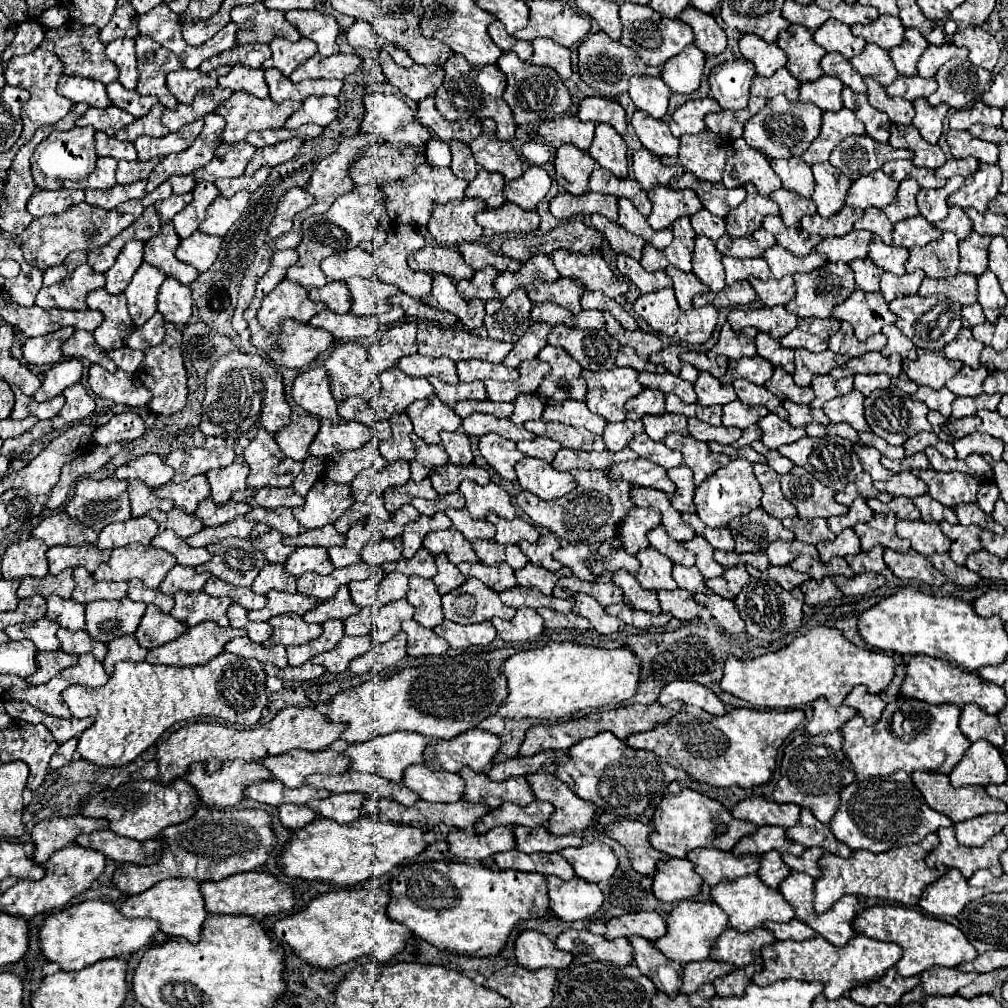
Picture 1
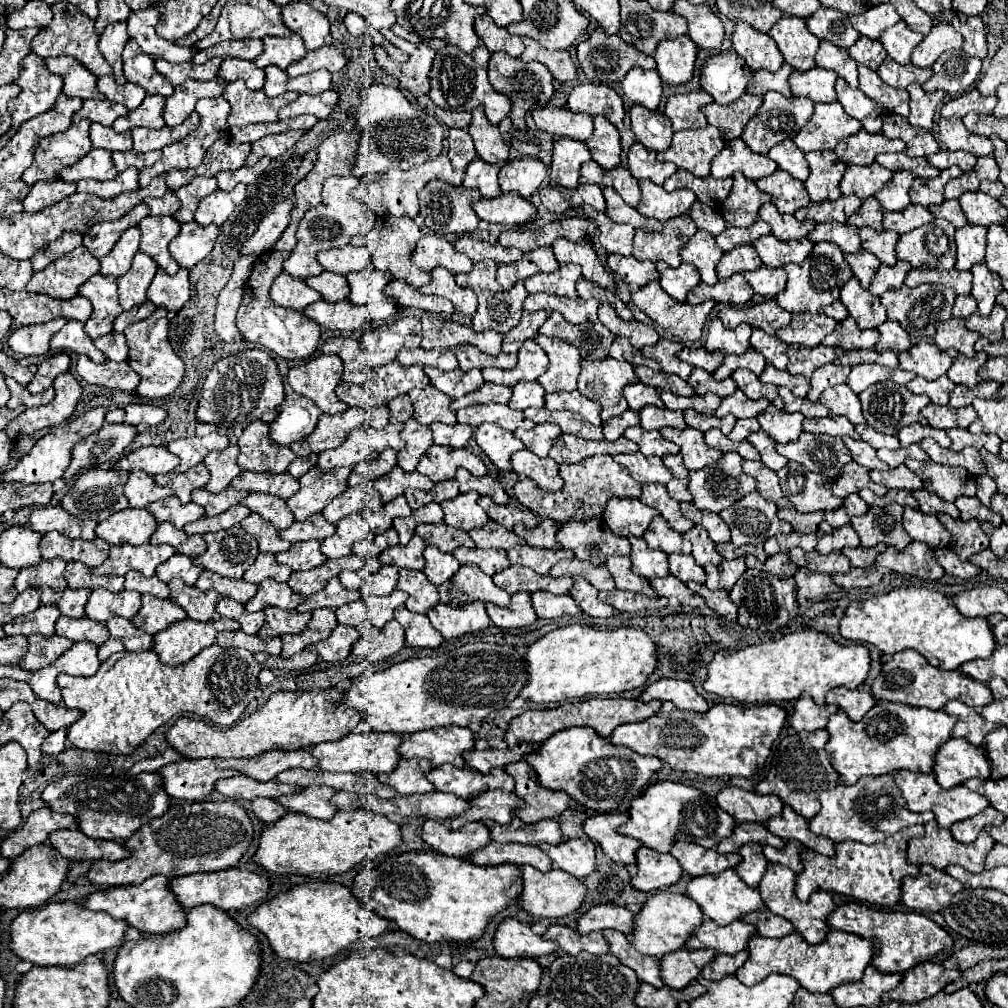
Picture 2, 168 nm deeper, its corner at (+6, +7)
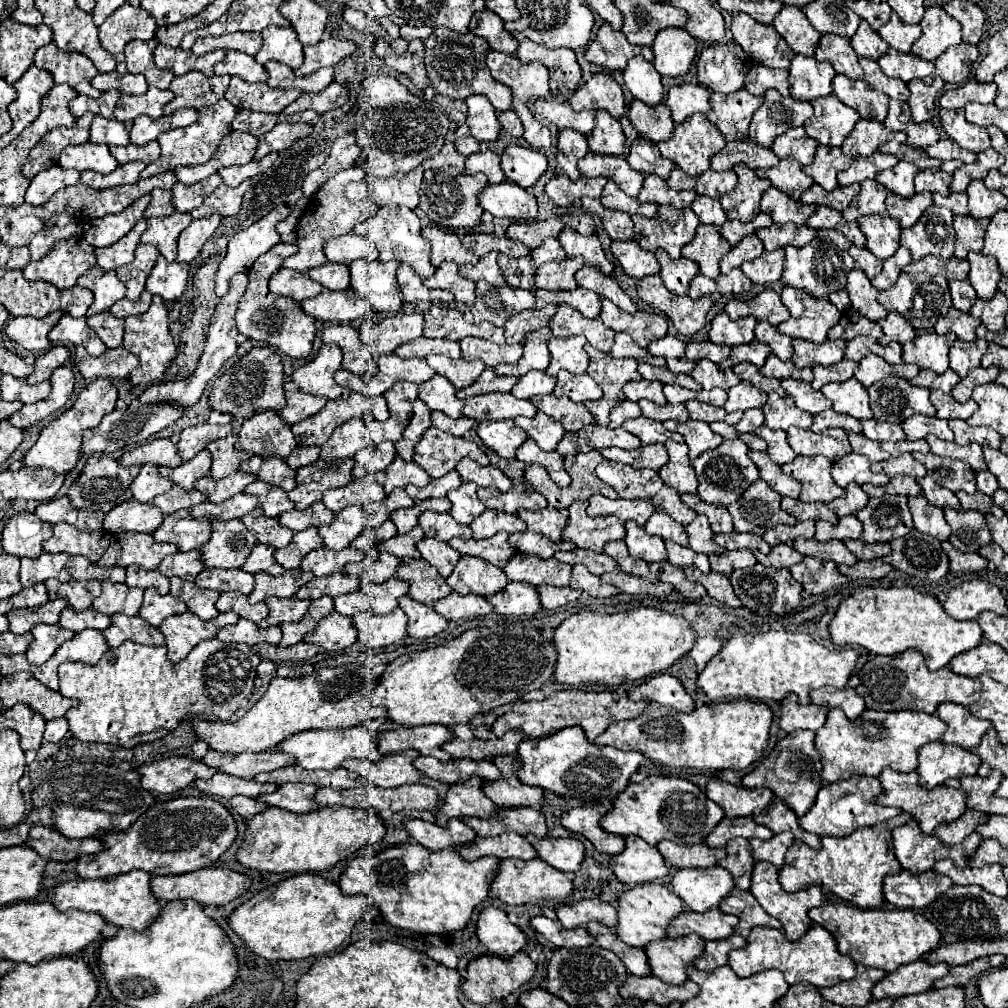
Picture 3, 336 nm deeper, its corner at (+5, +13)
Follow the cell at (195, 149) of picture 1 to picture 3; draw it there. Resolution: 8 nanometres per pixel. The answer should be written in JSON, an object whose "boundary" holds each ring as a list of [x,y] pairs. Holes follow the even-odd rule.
{"boundary":[[[218,100],[216,104],[212,106],[206,106],[206,108],[200,108],[198,110],[198,120],[196,124],[190,124],[188,128],[178,128],[178,130],[168,130],[164,132],[164,136],[158,136],[158,144],[162,148],[162,154],[156,162],[148,164],[140,178],[150,178],[150,176],[156,176],[156,174],[162,174],[166,170],[174,170],[176,166],[196,166],[196,164],[206,164],[212,154],[216,152],[220,140],[232,130],[232,120],[236,116],[236,106],[230,104],[228,100]]]}

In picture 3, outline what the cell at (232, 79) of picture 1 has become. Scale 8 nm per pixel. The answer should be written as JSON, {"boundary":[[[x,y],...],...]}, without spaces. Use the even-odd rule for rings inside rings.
{"boundary":[[[230,50],[226,52],[224,60],[214,66],[216,74],[230,74],[240,76],[248,82],[266,82],[266,68],[254,60],[254,56],[248,56],[244,52]]]}

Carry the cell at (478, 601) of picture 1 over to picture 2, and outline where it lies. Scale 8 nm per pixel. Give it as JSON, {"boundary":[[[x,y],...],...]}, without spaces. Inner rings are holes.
{"boundary":[[[465,564],[457,574],[439,586],[439,596],[443,604],[461,606],[465,602],[481,600],[481,602],[493,602],[497,606],[507,606],[509,594],[501,588],[497,588],[479,566]]]}

